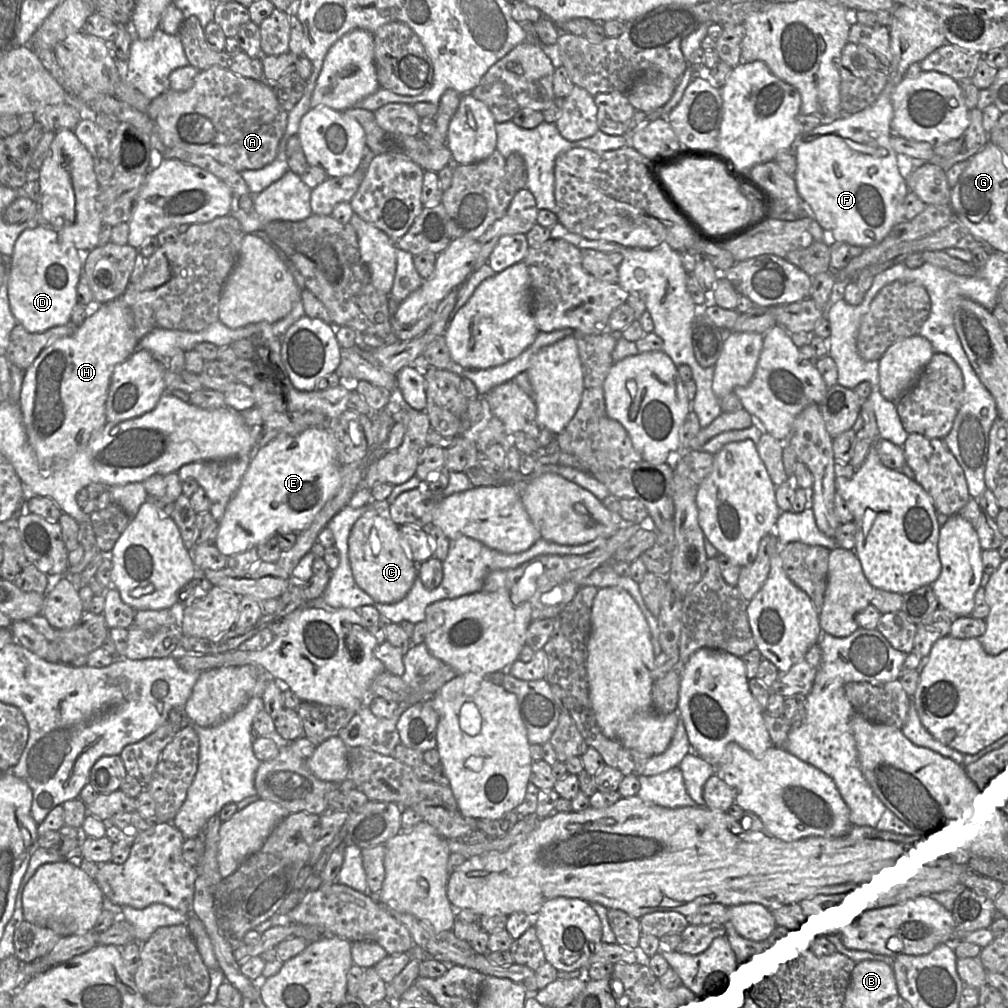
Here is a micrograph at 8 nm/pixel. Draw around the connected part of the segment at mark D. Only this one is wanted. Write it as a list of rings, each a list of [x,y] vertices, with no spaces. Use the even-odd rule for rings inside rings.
[[[41,225],[25,229],[15,241],[8,273],[8,300],[16,321],[31,333],[67,324],[77,303],[77,285],[82,273],[81,257],[72,243]],[[24,256],[36,263],[33,275],[21,272],[20,259]]]

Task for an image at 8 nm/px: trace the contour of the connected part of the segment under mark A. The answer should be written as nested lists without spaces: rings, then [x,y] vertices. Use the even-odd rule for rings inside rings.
[[[220,66],[199,71],[188,90],[169,88],[162,92],[151,100],[147,114],[154,122],[164,146],[211,156],[237,172],[261,169],[275,159],[288,116],[267,81],[244,78]]]

